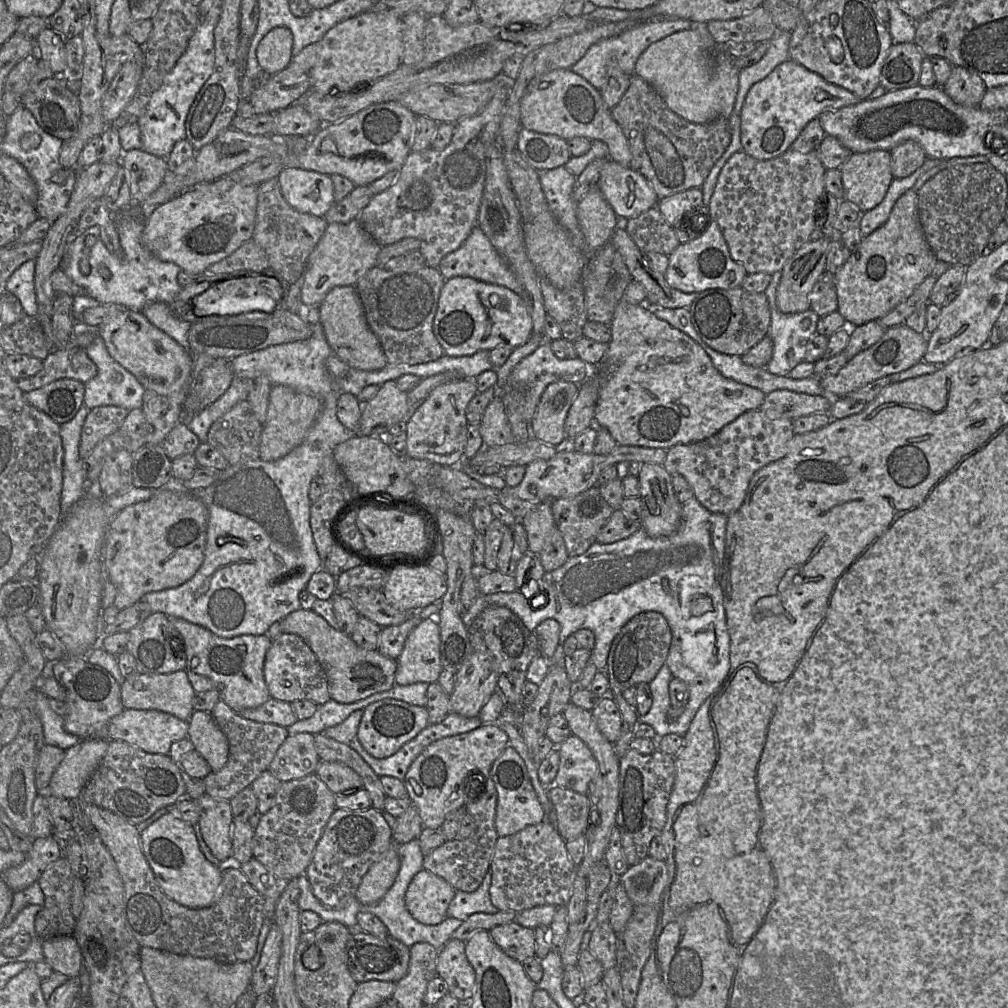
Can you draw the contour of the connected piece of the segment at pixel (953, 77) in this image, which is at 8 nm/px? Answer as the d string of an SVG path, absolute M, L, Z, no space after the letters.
M952 66L942 88L955 103L968 107L978 106L988 90L981 78L959 66Z

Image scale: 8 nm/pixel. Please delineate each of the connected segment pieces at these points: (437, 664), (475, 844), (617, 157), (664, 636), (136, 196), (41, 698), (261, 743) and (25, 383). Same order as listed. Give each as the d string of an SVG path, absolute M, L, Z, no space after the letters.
M422 619L408 635L397 659L395 682L401 686L419 682L431 684L438 682L443 669L437 619Z
M481 772L480 775L484 778L484 786L478 788L478 792L473 795L481 794L469 800L465 806L467 813L473 817L476 823L476 832L465 839L456 838L445 841L441 846L424 856L423 860L423 869L443 878L455 890L468 893L475 891L481 885L490 869L494 849L499 837L495 827L497 790L491 775L484 775Z
M548 69L534 81L521 100L521 127L541 133L556 135L565 140L586 137L600 140L608 147L609 159L624 167L630 167L631 152L627 139L611 116L598 89L571 69Z
M645 611L631 618L614 638L607 659L605 673L610 691L622 692L632 685L650 683L666 663L672 642L672 631L667 619L657 611Z
M143 149L124 152L120 166L130 172L130 194L135 204L142 204L169 174L165 158L147 153Z
M40 691L38 692L37 708L42 721L44 741L47 745L56 746L66 751L83 739L64 729L64 717L50 708L48 700L49 697Z
M219 699L211 711L213 718L224 732L229 743L228 760L217 772L207 775L203 781L206 793L213 798L230 801L264 771L268 770L277 750L288 737L285 727L256 722L235 712L222 699Z
M77 345L53 349L43 360L43 368L36 375L17 380L17 385L28 393L58 379L74 379L86 383L97 374L97 366L85 350Z

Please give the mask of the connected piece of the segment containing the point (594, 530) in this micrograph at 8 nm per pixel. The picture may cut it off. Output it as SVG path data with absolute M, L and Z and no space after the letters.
M595 485L576 496L554 499L549 502L556 528L563 537L569 557L584 554L596 542L599 531L614 511L601 496L599 485Z

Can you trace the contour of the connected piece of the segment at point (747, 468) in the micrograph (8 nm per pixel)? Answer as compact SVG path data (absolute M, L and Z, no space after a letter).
M759 409L749 410L704 440L670 447L662 466L670 475L682 475L707 510L730 515L742 506L754 473L782 458L794 434L792 420L769 418Z

